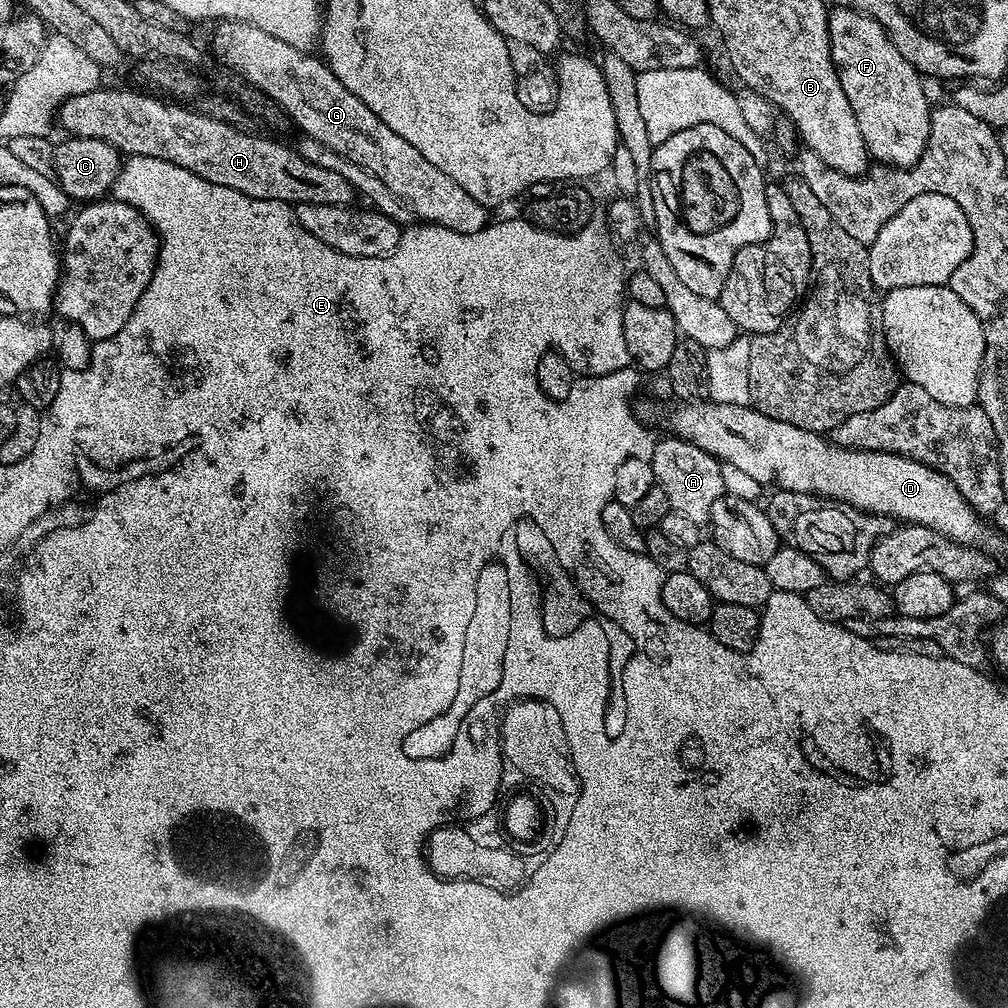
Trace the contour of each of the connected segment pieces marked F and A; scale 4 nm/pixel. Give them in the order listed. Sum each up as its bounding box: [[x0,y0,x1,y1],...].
[[828,7,932,170],[650,439,726,526]]

